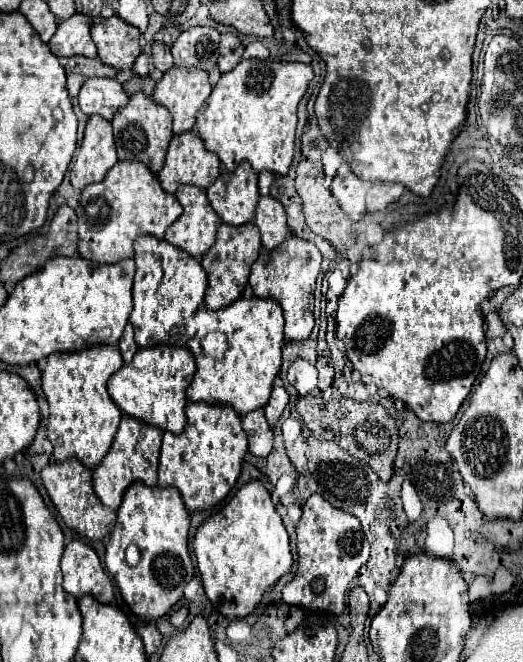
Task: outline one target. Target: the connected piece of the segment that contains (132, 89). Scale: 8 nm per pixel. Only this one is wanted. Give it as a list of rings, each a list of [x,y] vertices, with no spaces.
[[[133,74],[133,78],[123,84],[123,88],[125,88],[125,92],[129,96],[135,94],[135,92],[145,92],[147,96],[151,96],[151,92],[155,88],[155,80],[151,76],[137,76],[137,74]]]

